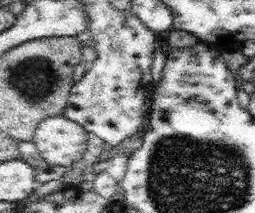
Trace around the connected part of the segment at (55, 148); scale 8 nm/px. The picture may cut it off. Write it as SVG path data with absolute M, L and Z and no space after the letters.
M65 114L42 121L35 138L38 149L49 163L70 169L84 159L88 141L88 128Z

